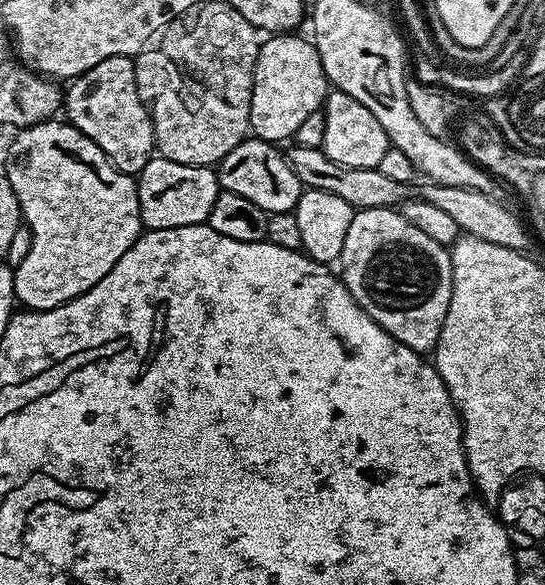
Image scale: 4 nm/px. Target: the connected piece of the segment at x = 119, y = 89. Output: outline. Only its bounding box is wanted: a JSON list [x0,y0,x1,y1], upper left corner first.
[63,56,155,177]

